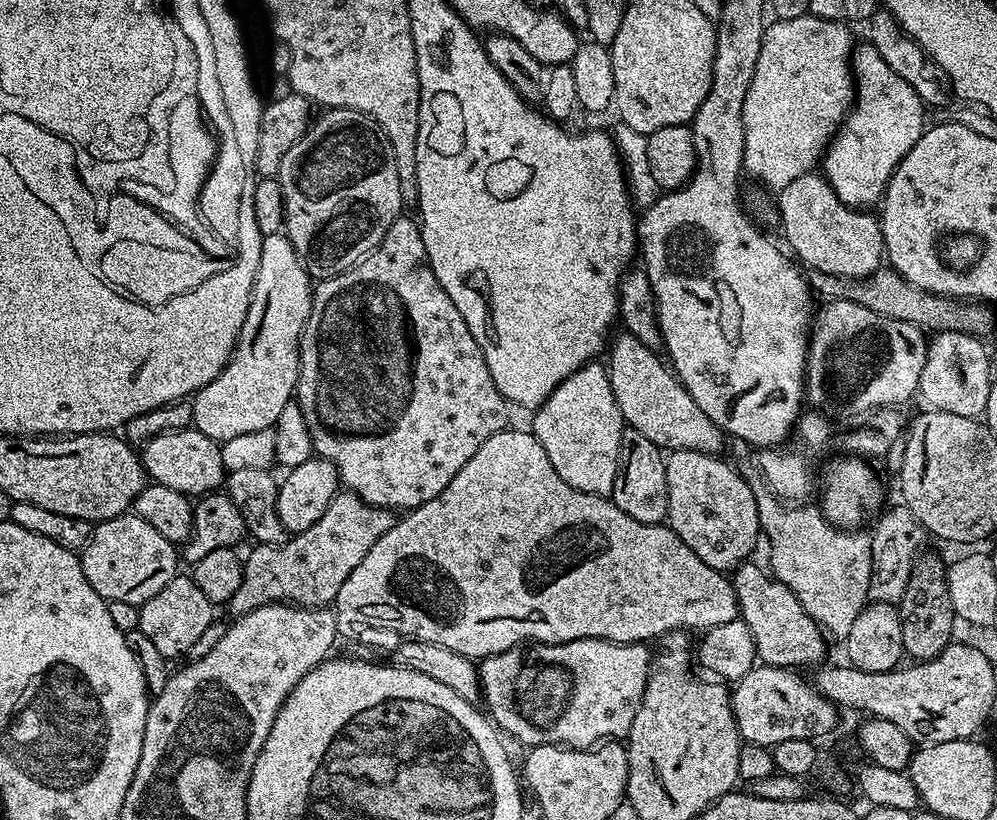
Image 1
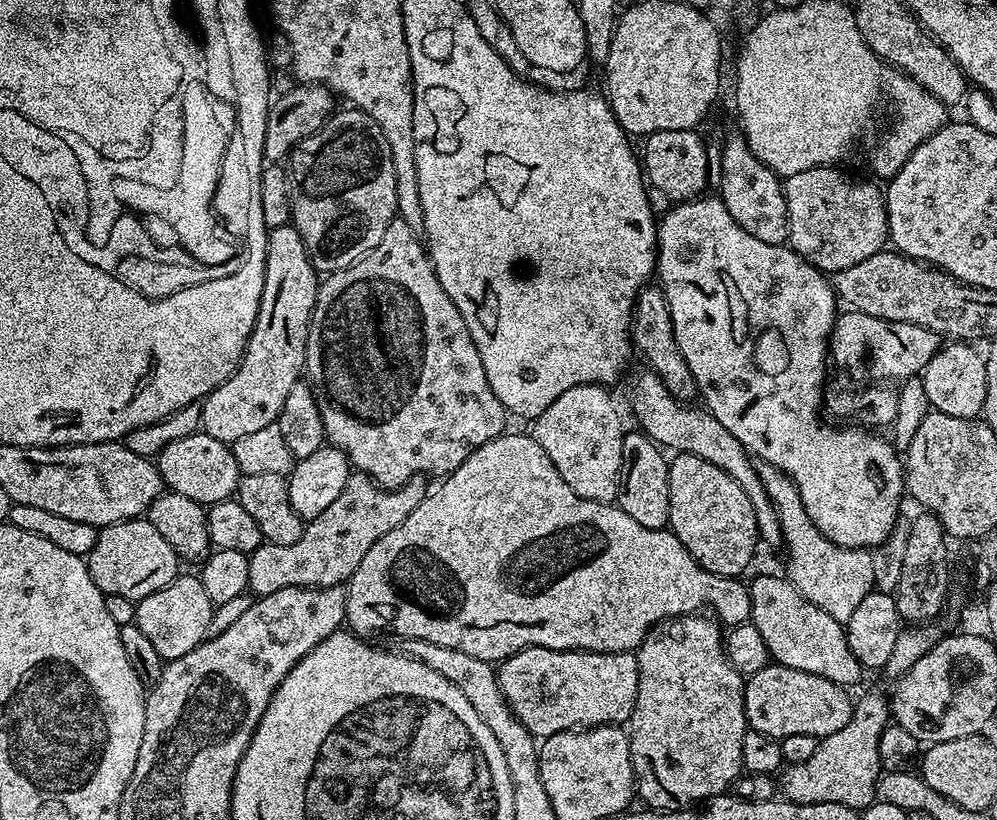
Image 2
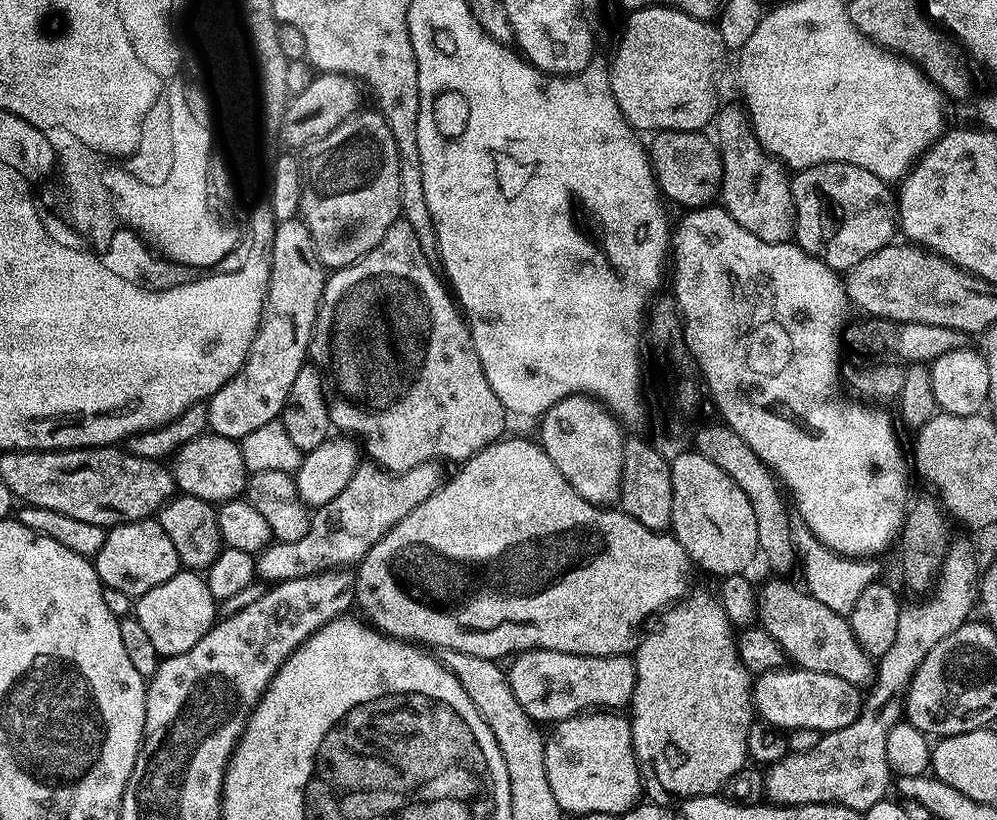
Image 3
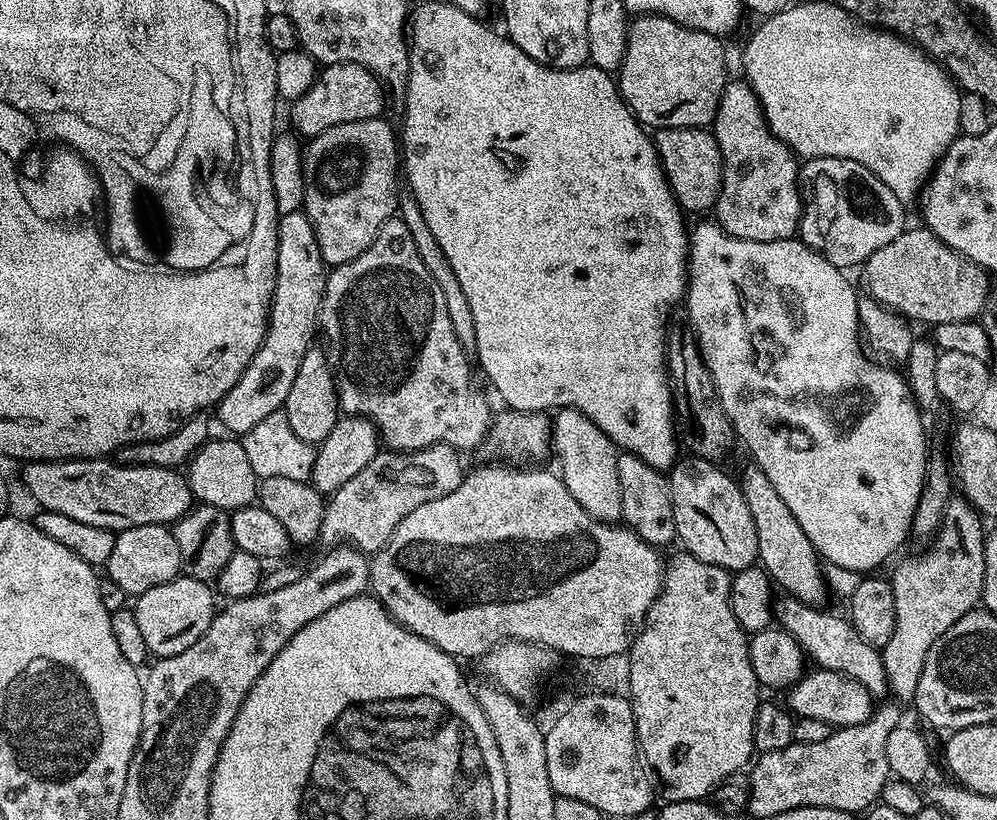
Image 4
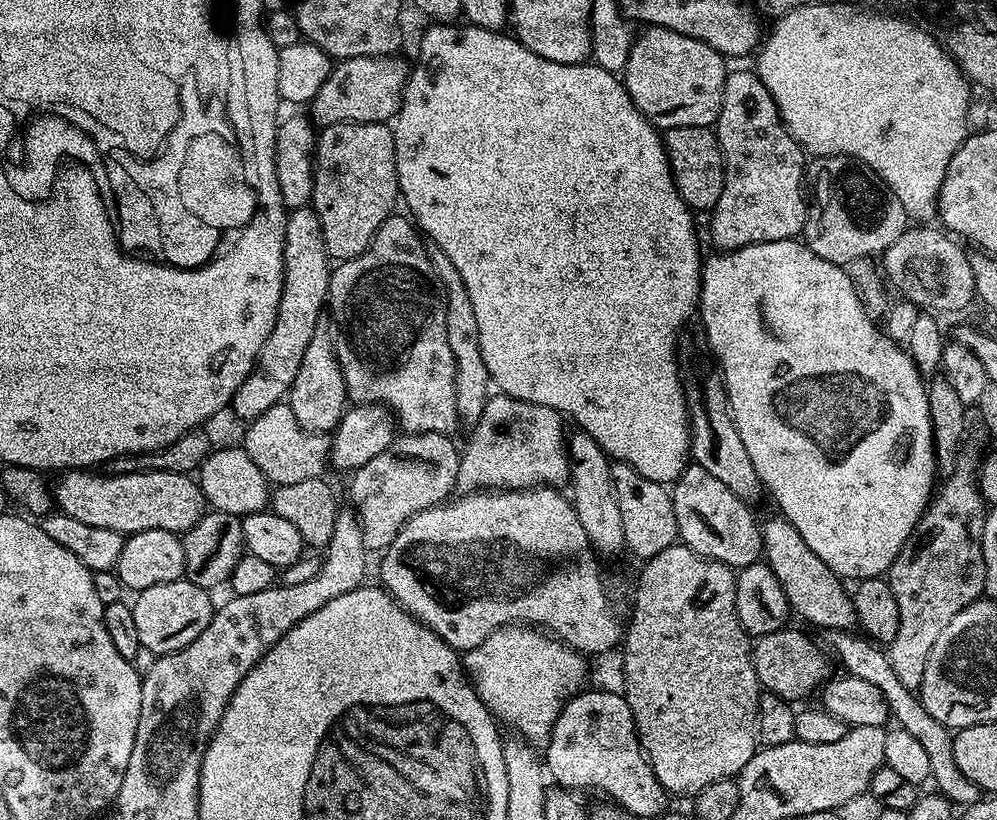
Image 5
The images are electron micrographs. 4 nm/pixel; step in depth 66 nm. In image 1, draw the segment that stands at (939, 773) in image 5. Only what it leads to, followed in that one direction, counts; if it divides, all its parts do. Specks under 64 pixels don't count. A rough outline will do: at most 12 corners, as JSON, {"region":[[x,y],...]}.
{"region":[[753,562],[731,573],[757,657],[804,670],[826,633]]}

